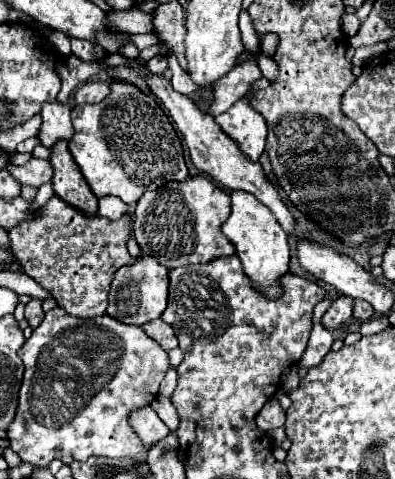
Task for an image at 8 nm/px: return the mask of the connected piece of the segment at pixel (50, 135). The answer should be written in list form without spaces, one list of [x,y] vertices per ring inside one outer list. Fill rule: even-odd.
[[[54,101],[54,103],[44,105],[42,127],[40,127],[38,139],[48,151],[52,151],[52,147],[58,141],[70,141],[72,139],[74,129],[72,129],[72,123],[70,123],[70,111],[72,111],[70,103],[62,105],[62,103]]]

